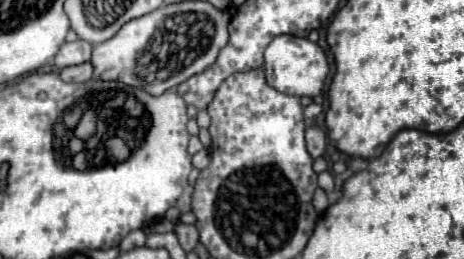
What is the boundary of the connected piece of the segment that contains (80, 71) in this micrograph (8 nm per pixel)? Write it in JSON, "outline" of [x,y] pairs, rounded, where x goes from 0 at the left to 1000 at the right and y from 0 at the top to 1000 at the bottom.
{"outline":[[[175,243],[175,251],[157,251],[157,259],[140,259],[127,274],[127,297],[136,313],[157,313],[157,320],[179,320],[192,313],[200,297],[200,259],[196,243]]]}

